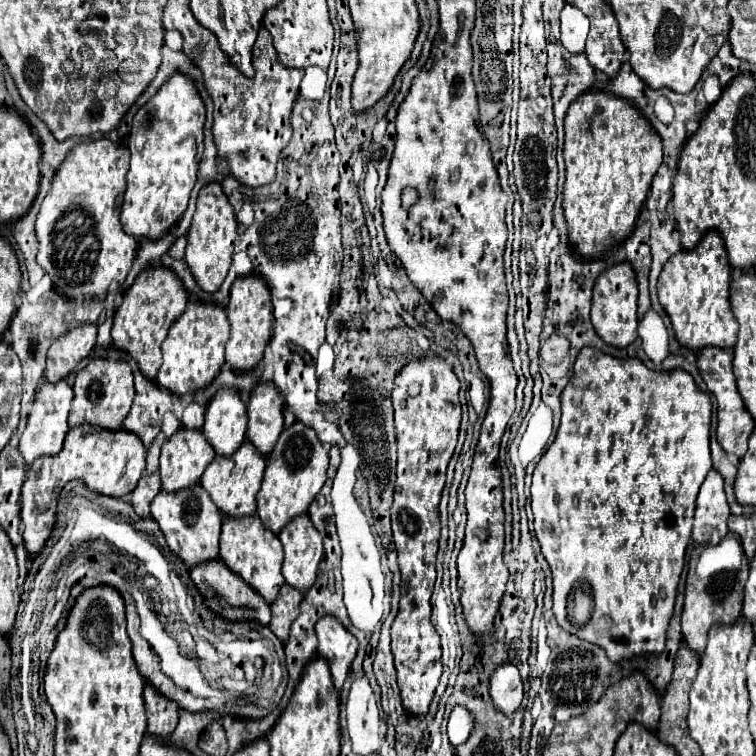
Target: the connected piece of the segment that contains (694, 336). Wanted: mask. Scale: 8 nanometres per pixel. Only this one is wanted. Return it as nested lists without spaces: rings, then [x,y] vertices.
[[[710,230],[692,250],[674,254],[662,268],[658,278],[658,300],[670,316],[676,340],[690,350],[704,346],[732,348],[738,336],[738,322],[728,302],[730,264],[724,242],[716,230]]]

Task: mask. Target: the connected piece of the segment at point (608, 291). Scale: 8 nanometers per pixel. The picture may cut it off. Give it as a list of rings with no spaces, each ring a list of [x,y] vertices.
[[[620,262],[606,268],[592,288],[592,324],[596,334],[612,346],[624,348],[636,340],[638,332],[638,314],[636,314],[636,300],[638,300],[638,282],[636,272],[630,262]]]

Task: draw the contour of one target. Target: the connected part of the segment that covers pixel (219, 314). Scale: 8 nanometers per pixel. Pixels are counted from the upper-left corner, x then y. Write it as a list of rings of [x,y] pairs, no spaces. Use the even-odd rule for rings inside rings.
[[[188,302],[186,310],[168,330],[162,344],[162,366],[158,370],[158,384],[174,394],[188,394],[204,388],[214,380],[224,364],[224,346],[230,334],[226,310],[218,304]]]

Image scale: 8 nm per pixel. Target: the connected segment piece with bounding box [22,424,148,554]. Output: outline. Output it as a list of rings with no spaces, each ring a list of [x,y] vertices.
[[[80,424],[66,434],[64,448],[56,456],[42,456],[34,460],[26,468],[26,482],[22,486],[22,536],[24,546],[30,554],[38,554],[44,542],[50,536],[56,514],[56,498],[66,482],[80,478],[94,492],[122,498],[134,490],[138,484],[144,464],[146,464],[146,448],[142,440],[130,430],[108,430],[98,426]]]

